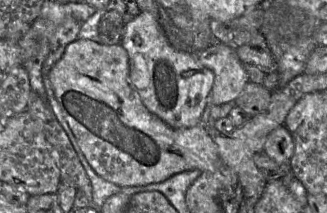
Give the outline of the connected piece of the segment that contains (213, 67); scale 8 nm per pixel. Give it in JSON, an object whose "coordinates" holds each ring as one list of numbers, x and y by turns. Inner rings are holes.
{"coordinates":[[218,42,194,54,197,54,200,64,212,71,214,75,208,105,234,102,249,82,236,50]]}

